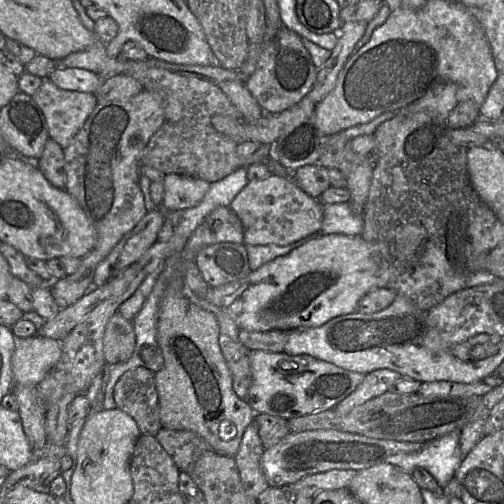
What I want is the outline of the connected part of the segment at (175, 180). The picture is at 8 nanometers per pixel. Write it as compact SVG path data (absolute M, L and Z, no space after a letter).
M176 173L166 174L163 184L164 196L158 207L165 212L184 211L197 206L211 186L204 179Z

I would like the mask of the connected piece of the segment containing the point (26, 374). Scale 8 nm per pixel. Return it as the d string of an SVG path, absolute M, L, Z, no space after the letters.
M39 335L16 338L12 356L14 384L37 386L59 360L61 342Z

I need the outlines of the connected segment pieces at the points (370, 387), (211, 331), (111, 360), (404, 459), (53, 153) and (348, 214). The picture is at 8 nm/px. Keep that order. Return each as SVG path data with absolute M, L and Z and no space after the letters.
M377 369L365 375L363 381L332 409L344 416L356 406L386 392L389 387L403 376L390 369Z
M179 271L173 274L160 302L157 341L164 358L163 368L155 373L162 427L195 432L214 452L234 457L239 450L244 432L254 420L256 413L249 403L239 398L233 390L232 375L219 345L219 325L216 316L191 300Z
M118 312L108 320L103 335L103 353L107 365L128 361L135 347L133 321Z
M460 431L424 442L420 450L410 453L398 452L384 461L398 466L409 474L416 467L425 468L444 488L454 478L462 460L459 447Z
M53 139L47 140L36 166L53 186L66 189L64 149Z
M350 202L324 206L324 217L320 231L322 235L344 234L357 236L363 230L363 217L352 209Z

